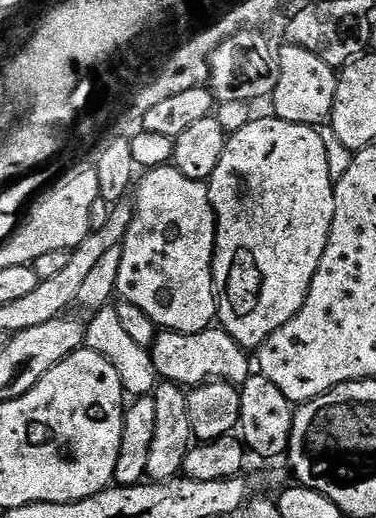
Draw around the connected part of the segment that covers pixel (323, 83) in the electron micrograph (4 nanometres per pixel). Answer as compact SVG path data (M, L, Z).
M286 45L283 48L283 51L277 52L278 80L272 96L273 114L296 125L318 127L325 124L336 101L339 72L324 61L320 61L320 57L316 57L316 53L308 49L300 49L293 45Z

